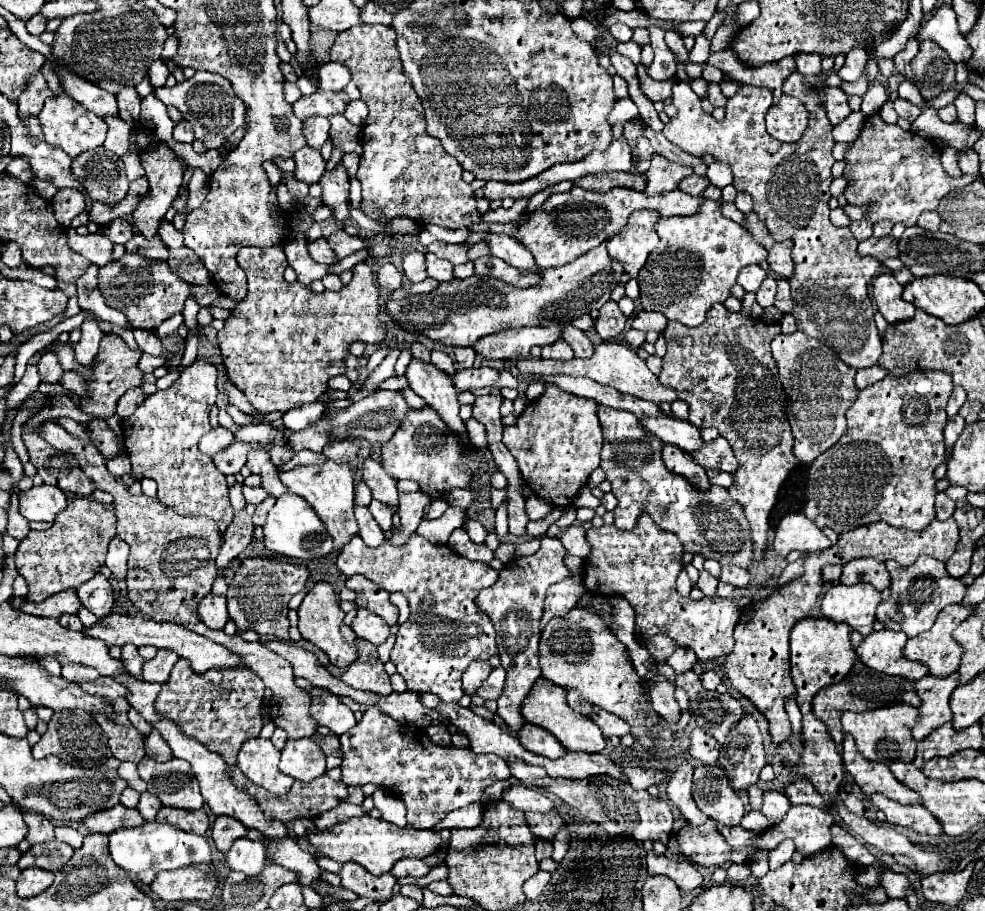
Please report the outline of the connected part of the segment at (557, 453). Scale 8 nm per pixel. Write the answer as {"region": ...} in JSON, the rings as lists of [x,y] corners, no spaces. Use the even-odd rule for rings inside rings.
{"region":[[[548,385],[544,393],[530,401],[516,425],[504,429],[502,443],[514,455],[522,481],[534,495],[552,507],[568,507],[580,489],[588,483],[590,473],[600,467],[602,429],[592,399],[582,399]]]}

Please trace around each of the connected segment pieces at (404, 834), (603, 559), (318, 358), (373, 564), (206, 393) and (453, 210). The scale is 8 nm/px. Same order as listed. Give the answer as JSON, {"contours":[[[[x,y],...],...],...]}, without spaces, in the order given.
{"contours":[[[[368,815],[338,823],[332,827],[332,831],[312,833],[312,835],[308,835],[308,841],[310,841],[310,845],[314,845],[316,851],[324,851],[330,859],[334,859],[338,863],[354,861],[354,863],[362,865],[364,869],[368,869],[372,875],[388,873],[394,867],[394,863],[404,857],[424,859],[432,853],[440,851],[442,847],[446,847],[446,841],[440,837],[440,833],[418,831],[416,827],[410,827],[410,825],[398,827],[384,819],[372,819]]],[[[642,513],[632,531],[618,529],[616,525],[592,527],[588,541],[592,555],[586,559],[586,589],[600,597],[624,597],[636,611],[636,625],[644,625],[636,633],[642,645],[648,643],[648,637],[662,633],[680,647],[694,649],[700,661],[724,657],[734,649],[732,631],[738,623],[738,607],[718,595],[700,601],[678,595],[674,581],[682,571],[682,541],[674,533],[662,531],[650,515]]],[[[242,247],[238,251],[238,265],[248,277],[248,295],[238,303],[232,317],[226,319],[222,331],[218,331],[218,343],[224,359],[228,379],[246,395],[246,399],[260,411],[288,411],[292,407],[314,403],[320,393],[326,393],[328,379],[344,371],[344,355],[352,341],[380,343],[386,335],[384,325],[378,321],[378,289],[374,285],[372,269],[366,263],[358,263],[352,273],[352,281],[338,293],[324,291],[314,293],[300,283],[288,283],[284,279],[284,251],[280,247]]],[[[414,533],[404,547],[392,547],[386,539],[380,547],[368,547],[362,537],[354,537],[346,551],[338,555],[338,569],[346,575],[364,575],[390,593],[402,593],[410,601],[410,619],[400,625],[390,661],[404,677],[410,691],[434,693],[442,701],[456,703],[462,691],[462,673],[470,661],[488,661],[496,649],[496,633],[490,617],[476,605],[476,595],[496,583],[498,571],[488,563],[468,561],[448,545],[432,545]]],[[[196,359],[192,365],[184,367],[174,385],[166,391],[156,391],[150,395],[132,417],[122,421],[124,429],[124,449],[132,461],[132,473],[142,473],[148,479],[158,483],[158,499],[178,511],[178,515],[206,515],[216,521],[220,535],[232,523],[234,509],[228,499],[228,485],[224,475],[214,467],[208,455],[202,455],[198,449],[198,439],[210,429],[208,411],[216,403],[216,365]]],[[[356,25],[342,35],[336,35],[336,41],[330,49],[332,61],[346,65],[352,73],[352,81],[358,85],[362,93],[362,101],[368,105],[370,115],[366,119],[362,131],[362,159],[356,173],[356,179],[362,183],[362,213],[382,227],[388,227],[398,217],[408,217],[418,225],[440,225],[446,229],[460,229],[482,221],[482,213],[476,207],[474,189],[470,183],[462,181],[462,165],[444,151],[438,139],[426,133],[424,121],[424,107],[412,89],[410,79],[406,79],[402,71],[402,63],[398,59],[396,49],[396,35],[392,27],[386,25]]]]}

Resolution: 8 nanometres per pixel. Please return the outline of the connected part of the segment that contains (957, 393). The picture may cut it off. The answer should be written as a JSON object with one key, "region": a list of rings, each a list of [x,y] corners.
{"region":[[[954,387],[952,389],[952,395],[950,395],[950,399],[948,399],[948,405],[946,405],[946,409],[948,409],[948,417],[954,417],[956,413],[958,413],[958,409],[964,405],[964,401],[966,401],[966,393],[962,391],[962,387]]]}

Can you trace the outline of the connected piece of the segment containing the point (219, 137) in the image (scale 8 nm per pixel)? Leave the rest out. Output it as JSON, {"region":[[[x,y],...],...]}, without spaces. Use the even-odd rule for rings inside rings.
{"region":[[[196,71],[196,75],[192,79],[176,83],[172,89],[158,87],[156,97],[162,103],[174,105],[178,111],[188,115],[188,119],[192,121],[196,139],[202,141],[206,147],[214,147],[214,143],[216,143],[216,147],[220,147],[218,143],[224,143],[228,133],[242,127],[242,119],[244,119],[244,113],[246,113],[246,107],[234,95],[230,81],[220,77],[220,75],[212,75],[212,73],[204,73],[204,71]]]}

